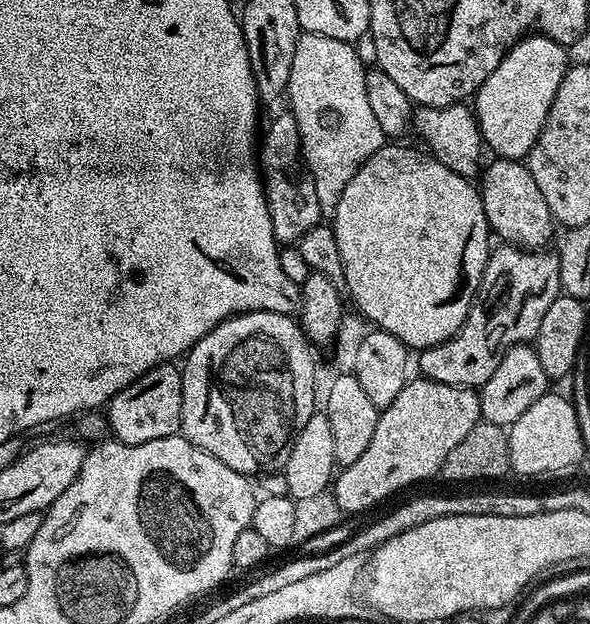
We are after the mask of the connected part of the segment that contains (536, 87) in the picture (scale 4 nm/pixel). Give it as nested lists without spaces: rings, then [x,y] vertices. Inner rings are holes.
[[[526,34],[515,42],[506,57],[484,78],[472,97],[472,111],[482,131],[482,143],[504,160],[522,160],[529,156],[536,138],[546,125],[556,90],[568,67],[567,49],[552,38]]]

